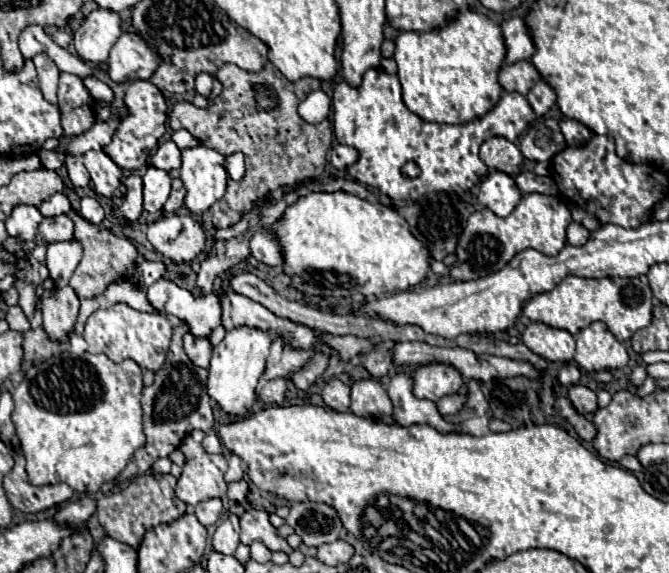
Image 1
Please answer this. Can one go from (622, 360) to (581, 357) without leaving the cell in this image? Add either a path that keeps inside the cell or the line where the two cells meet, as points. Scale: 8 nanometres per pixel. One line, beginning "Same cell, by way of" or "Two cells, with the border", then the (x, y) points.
Same cell, by way of (601, 358)

